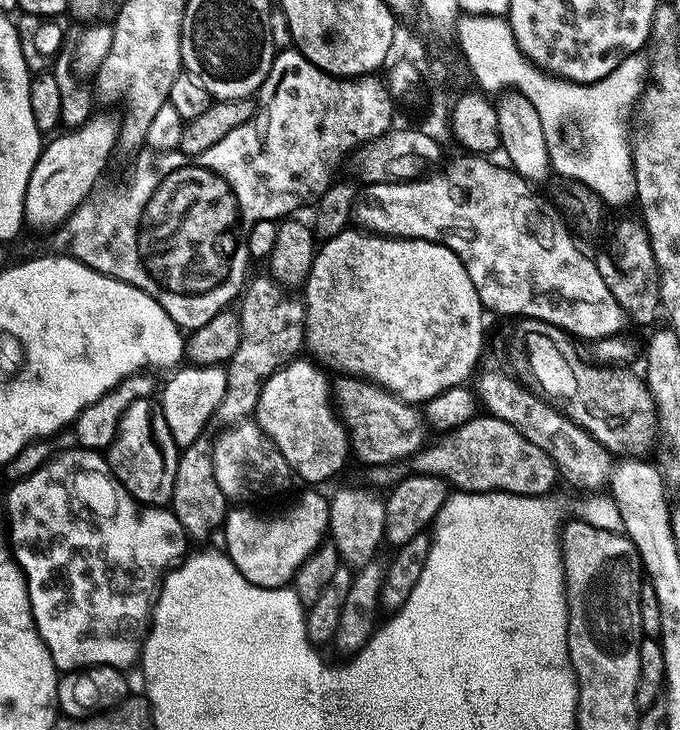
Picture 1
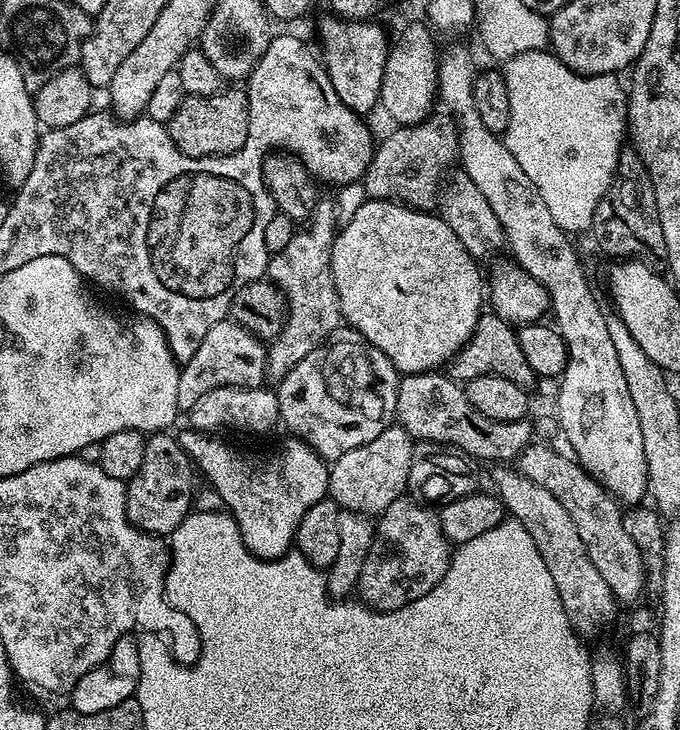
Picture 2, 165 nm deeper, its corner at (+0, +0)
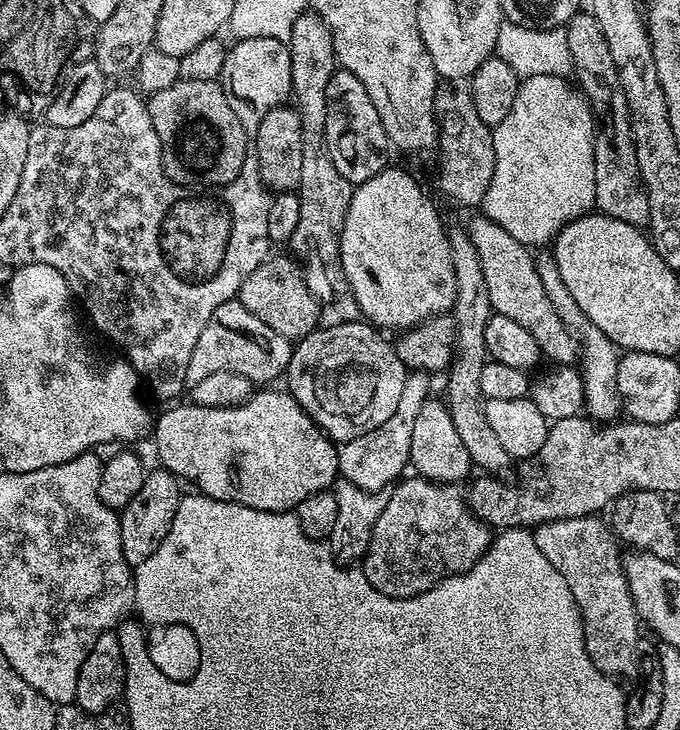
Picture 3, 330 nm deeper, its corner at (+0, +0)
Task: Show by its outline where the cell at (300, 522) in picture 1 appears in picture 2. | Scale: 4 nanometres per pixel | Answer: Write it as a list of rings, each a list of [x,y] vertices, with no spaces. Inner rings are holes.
[[[187,430],[179,433],[178,439],[182,450],[188,453],[193,465],[212,483],[214,491],[220,495],[225,509],[236,520],[240,527],[242,542],[254,553],[259,560],[279,560],[293,547],[298,530],[298,522],[302,522],[302,514],[314,506],[314,502],[325,499],[329,495],[328,477],[329,465],[324,457],[309,444],[299,438],[288,438],[277,452],[264,456],[259,460],[256,456],[243,456],[236,448],[231,448],[224,440],[219,440],[216,434],[209,434],[199,430]]]

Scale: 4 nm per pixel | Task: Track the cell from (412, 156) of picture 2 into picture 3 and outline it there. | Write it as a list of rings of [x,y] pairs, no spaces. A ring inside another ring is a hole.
[[[448,82],[436,90],[436,118],[440,130],[440,188],[456,204],[479,209],[484,195],[496,173],[493,129],[489,128],[474,106],[474,98],[467,87]]]

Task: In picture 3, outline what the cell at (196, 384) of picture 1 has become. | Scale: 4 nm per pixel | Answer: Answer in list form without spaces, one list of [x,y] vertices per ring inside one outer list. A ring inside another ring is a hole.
[[[233,298],[222,306],[218,306],[218,310],[214,310],[214,314],[210,314],[210,318],[206,322],[206,330],[202,330],[198,343],[194,345],[194,354],[190,354],[190,366],[186,366],[184,383],[191,389],[217,370],[230,370],[234,374],[242,374],[246,378],[250,378],[253,385],[268,386],[271,385],[268,384],[271,380],[276,380],[279,376],[281,379],[287,373],[293,347],[293,341],[278,334],[278,330],[270,330],[270,326],[266,326],[266,322],[262,322],[262,318],[254,318],[254,314],[250,314],[250,310],[246,310],[246,306],[242,306],[239,299]]]

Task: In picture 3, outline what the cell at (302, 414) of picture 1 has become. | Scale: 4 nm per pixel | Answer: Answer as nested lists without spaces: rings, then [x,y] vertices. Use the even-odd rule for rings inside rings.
[[[357,322],[333,328],[319,327],[308,336],[295,341],[286,373],[287,391],[333,442],[345,442],[378,430],[398,409],[398,398],[401,397],[408,372],[398,358],[395,347],[389,341],[387,344],[379,335],[383,336],[373,325]]]

